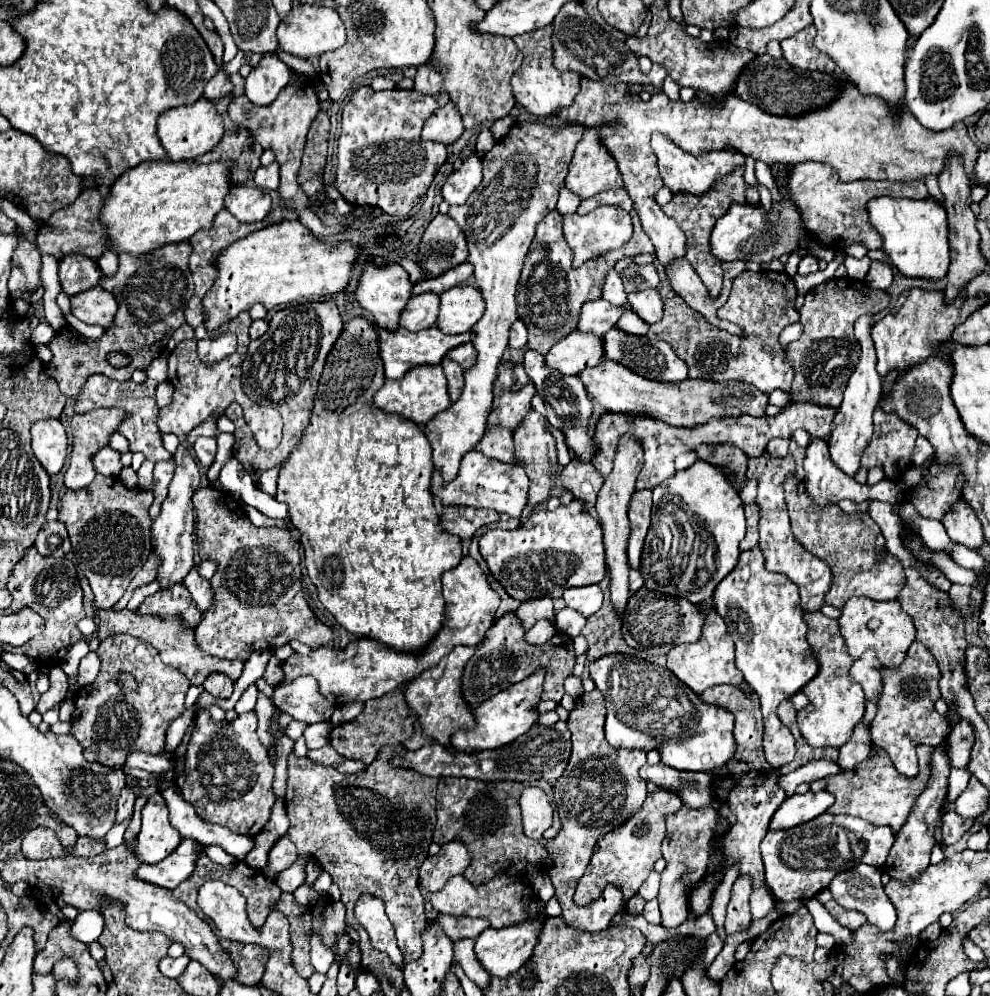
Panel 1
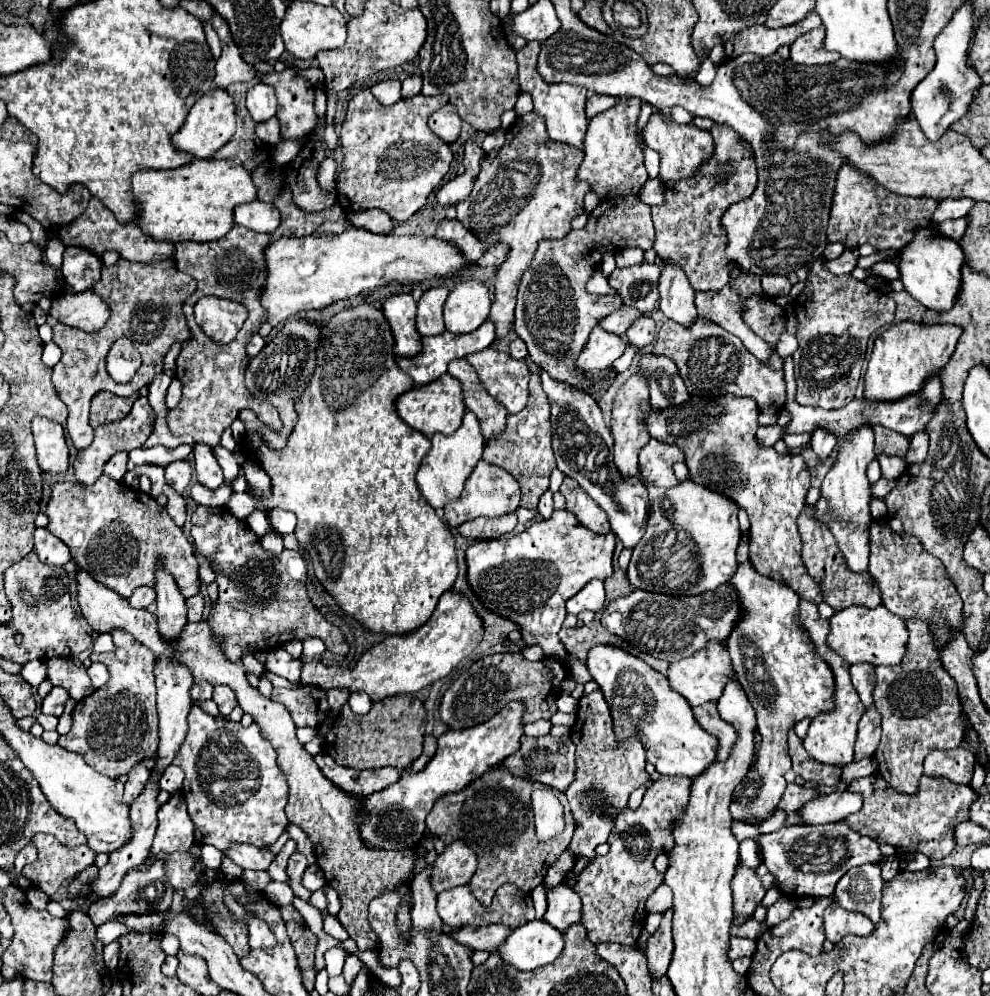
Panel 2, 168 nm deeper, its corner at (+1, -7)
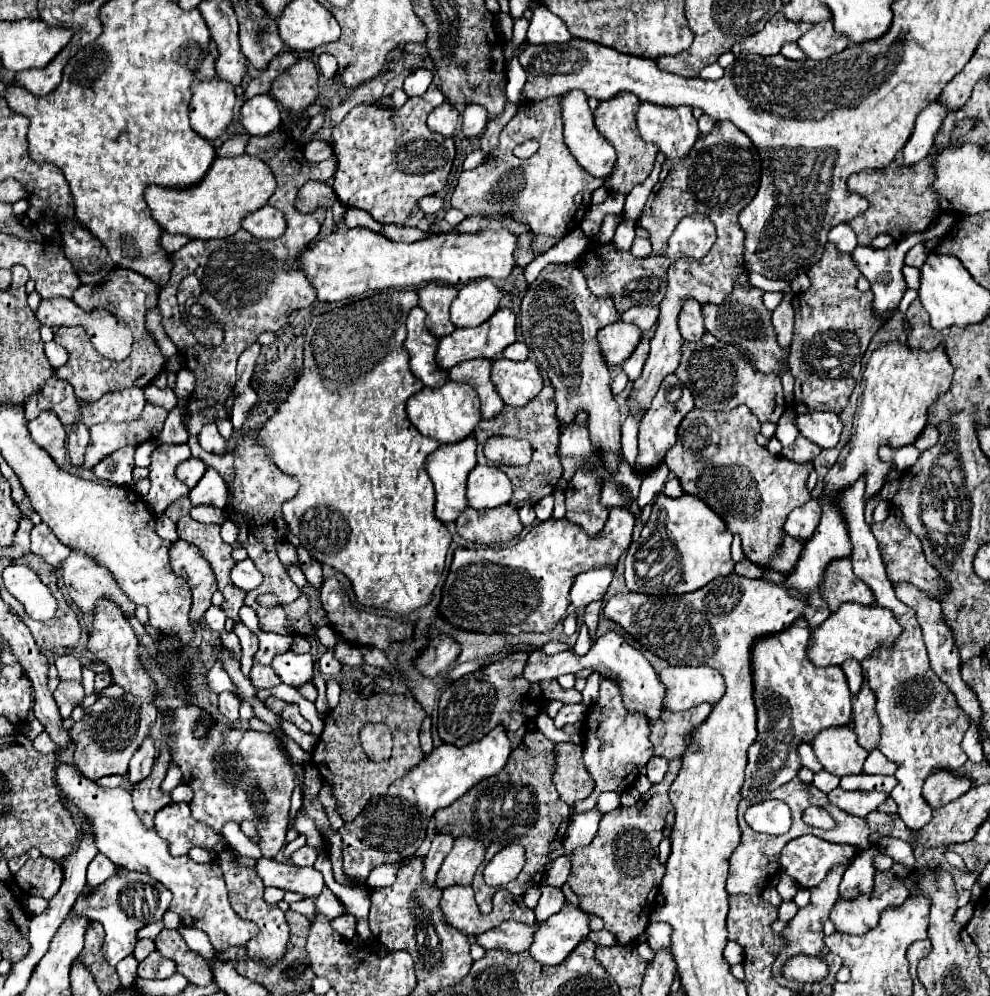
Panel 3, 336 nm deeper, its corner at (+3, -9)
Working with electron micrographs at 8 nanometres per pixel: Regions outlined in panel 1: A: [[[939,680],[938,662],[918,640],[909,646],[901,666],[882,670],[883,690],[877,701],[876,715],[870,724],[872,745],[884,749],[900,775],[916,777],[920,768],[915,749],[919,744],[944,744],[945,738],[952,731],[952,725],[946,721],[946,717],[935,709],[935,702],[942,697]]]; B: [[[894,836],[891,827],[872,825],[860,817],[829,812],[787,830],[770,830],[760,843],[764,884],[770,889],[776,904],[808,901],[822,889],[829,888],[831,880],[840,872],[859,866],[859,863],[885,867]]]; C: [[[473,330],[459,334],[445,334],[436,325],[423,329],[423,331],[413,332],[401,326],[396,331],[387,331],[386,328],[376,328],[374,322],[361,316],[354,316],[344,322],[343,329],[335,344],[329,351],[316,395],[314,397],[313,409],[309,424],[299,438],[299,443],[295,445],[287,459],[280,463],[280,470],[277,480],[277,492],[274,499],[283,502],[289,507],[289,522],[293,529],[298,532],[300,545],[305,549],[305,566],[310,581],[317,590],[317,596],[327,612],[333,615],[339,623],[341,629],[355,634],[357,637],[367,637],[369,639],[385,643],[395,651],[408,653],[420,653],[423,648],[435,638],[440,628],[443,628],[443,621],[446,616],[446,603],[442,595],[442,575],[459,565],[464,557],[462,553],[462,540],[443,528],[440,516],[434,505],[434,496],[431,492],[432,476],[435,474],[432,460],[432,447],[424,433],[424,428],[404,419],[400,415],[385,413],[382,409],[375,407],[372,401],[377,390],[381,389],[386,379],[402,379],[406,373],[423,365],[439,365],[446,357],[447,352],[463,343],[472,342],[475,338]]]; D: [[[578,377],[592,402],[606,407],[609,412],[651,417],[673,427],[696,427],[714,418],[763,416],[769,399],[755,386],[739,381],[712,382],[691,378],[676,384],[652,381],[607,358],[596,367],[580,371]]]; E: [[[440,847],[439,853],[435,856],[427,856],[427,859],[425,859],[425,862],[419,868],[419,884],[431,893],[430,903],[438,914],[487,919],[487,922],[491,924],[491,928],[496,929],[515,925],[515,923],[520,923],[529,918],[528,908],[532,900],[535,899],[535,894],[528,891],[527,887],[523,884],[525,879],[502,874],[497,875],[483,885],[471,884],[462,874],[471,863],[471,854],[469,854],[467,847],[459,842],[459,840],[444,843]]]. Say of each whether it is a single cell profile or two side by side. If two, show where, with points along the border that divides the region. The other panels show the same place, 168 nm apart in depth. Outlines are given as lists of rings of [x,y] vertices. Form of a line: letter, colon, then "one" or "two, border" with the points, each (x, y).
A: one
B: one
C: two, border (378, 329), (379, 357), (383, 364), (383, 373), (386, 378)
D: one
E: two, border (461, 874), (455, 874), (439, 890), (431, 894)

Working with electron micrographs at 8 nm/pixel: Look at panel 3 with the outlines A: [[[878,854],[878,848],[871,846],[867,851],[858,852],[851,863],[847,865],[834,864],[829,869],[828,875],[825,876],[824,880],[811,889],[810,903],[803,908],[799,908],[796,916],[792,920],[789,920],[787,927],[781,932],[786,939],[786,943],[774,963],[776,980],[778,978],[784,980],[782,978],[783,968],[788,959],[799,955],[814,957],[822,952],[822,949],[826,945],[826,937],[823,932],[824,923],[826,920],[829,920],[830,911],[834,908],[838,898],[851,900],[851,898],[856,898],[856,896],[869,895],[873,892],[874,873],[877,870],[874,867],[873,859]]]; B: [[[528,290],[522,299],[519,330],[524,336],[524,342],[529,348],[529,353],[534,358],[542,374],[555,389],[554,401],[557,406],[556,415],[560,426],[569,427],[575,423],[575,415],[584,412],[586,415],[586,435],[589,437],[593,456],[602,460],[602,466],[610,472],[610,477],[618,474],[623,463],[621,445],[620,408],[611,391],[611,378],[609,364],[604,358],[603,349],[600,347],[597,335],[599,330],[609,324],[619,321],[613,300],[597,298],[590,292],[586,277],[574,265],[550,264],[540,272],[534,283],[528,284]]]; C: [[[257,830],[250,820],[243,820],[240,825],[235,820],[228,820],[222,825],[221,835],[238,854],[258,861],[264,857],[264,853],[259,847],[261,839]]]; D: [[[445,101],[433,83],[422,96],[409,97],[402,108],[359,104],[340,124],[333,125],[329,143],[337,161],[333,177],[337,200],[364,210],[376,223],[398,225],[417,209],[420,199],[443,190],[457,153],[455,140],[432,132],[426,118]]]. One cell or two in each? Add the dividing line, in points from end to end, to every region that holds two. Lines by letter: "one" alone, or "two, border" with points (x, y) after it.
A: two, border (848, 864), (838, 886), (838, 893), (841, 896)
B: one
C: two, border (240, 825), (241, 831), (258, 845)
D: one

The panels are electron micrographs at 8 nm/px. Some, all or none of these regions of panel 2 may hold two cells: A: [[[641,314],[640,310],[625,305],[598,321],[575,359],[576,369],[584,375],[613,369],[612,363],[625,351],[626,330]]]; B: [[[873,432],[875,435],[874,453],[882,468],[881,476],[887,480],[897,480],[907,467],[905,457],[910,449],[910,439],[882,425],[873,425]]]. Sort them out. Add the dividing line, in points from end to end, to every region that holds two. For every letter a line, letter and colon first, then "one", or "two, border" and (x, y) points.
A: two, border (597, 325), (610, 331), (623, 337)
B: two, border (876, 457), (885, 454), (904, 458)

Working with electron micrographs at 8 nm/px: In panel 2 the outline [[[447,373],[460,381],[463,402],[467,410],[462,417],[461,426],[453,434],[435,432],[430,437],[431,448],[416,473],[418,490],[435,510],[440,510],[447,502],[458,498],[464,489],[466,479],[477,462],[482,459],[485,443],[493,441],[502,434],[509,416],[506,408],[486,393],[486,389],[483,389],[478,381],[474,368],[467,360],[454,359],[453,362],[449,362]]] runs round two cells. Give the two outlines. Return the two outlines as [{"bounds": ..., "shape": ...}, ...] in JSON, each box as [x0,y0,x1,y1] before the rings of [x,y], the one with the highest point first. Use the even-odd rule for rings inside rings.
[{"bounds":[447,359,509,443],"shape":[[[454,359],[449,362],[447,373],[460,381],[464,405],[478,418],[485,443],[502,434],[509,414],[500,402],[486,393],[472,365],[465,359]]]},{"bounds":[416,410,485,510],"shape":[[[465,410],[461,426],[453,434],[435,432],[430,437],[430,441],[431,448],[416,473],[416,483],[426,502],[435,510],[440,510],[447,502],[455,500],[461,494],[466,479],[476,467],[477,462],[482,459],[485,440],[474,412]]]}]

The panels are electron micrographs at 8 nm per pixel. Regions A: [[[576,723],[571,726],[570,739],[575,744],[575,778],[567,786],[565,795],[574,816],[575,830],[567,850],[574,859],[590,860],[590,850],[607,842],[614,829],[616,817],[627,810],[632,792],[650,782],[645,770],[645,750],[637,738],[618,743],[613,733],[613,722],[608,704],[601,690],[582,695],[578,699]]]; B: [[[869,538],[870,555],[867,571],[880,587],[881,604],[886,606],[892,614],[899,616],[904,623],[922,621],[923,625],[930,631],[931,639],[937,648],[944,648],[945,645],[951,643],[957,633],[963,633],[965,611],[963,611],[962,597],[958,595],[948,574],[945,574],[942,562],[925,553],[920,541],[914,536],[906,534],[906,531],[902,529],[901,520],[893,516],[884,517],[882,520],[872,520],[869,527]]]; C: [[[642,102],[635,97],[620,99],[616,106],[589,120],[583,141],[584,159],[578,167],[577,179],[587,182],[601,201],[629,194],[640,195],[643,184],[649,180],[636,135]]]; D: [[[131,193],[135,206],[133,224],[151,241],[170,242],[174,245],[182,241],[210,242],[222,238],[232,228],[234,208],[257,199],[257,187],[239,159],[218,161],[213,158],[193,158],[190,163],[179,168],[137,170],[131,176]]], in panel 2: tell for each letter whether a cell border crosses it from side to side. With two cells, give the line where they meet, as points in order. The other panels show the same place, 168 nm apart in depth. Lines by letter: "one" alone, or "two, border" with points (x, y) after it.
A: one
B: one
C: one
D: one

